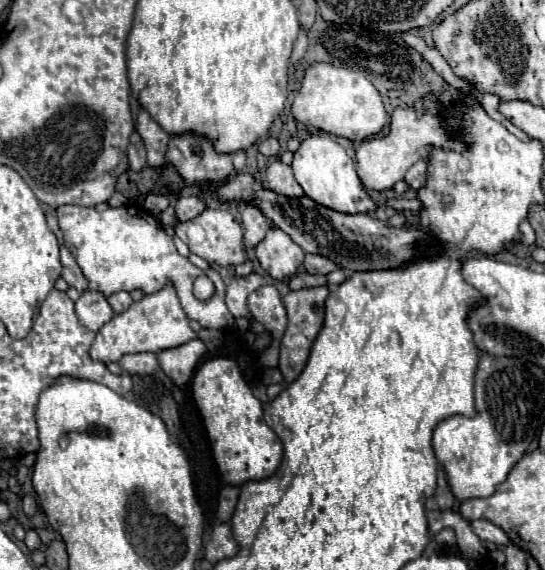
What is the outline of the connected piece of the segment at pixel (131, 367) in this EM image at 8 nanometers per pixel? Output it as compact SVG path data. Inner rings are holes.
M135 353L135 355L125 355L119 361L121 369L129 375L151 375L159 365L155 353Z

